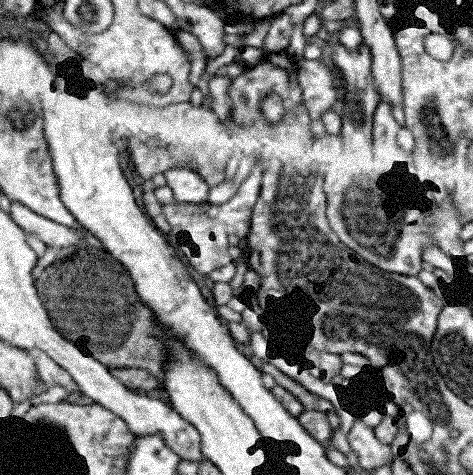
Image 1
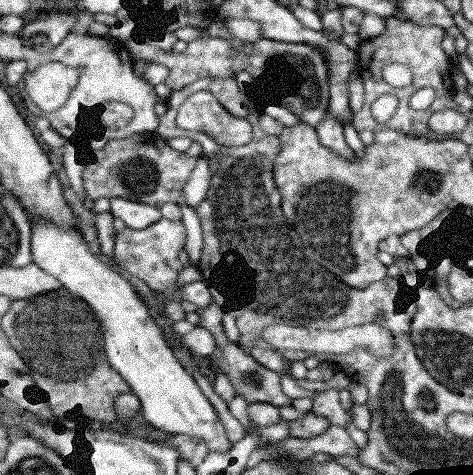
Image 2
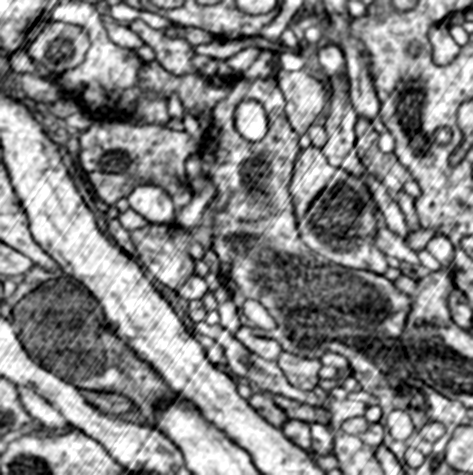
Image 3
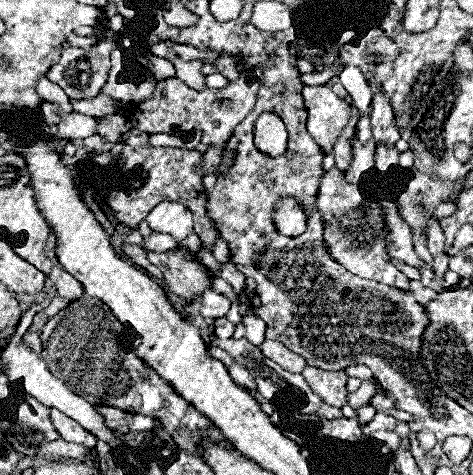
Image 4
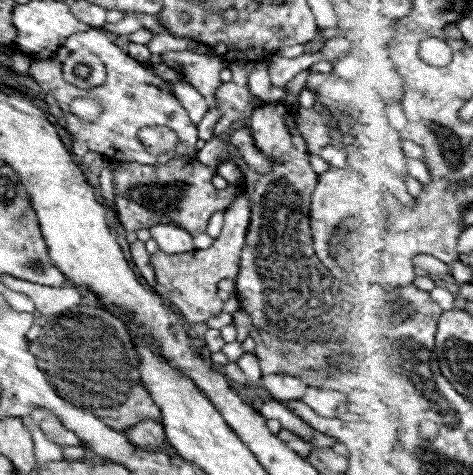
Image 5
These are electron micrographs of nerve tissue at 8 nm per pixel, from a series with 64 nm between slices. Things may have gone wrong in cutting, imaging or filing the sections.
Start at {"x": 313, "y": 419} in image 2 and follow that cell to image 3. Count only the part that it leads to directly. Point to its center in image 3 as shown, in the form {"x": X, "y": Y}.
{"x": 299, "y": 432}

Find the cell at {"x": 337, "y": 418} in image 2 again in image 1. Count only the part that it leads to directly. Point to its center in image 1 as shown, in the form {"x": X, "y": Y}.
{"x": 362, "y": 440}

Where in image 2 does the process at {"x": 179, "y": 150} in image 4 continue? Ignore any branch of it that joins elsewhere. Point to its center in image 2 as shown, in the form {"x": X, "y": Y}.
{"x": 143, "y": 168}

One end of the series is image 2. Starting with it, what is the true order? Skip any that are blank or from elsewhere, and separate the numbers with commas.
2, 5, 1, 3, 4

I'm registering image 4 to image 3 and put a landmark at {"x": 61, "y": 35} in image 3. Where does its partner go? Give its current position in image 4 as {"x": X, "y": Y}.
{"x": 81, "y": 56}

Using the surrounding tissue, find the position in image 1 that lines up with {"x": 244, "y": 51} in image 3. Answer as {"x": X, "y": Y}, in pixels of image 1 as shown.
{"x": 269, "y": 35}

